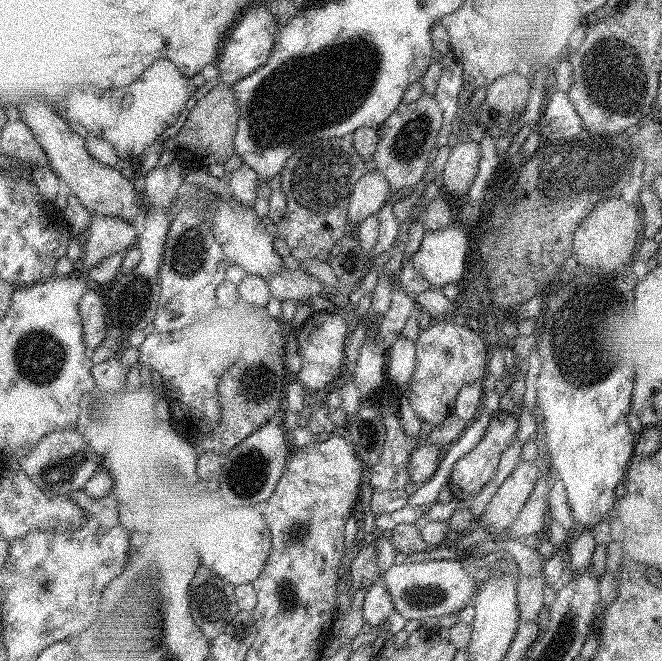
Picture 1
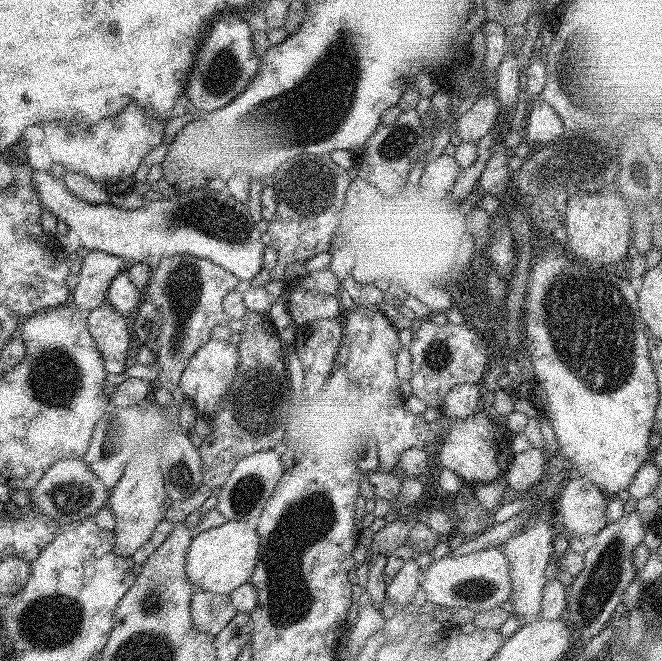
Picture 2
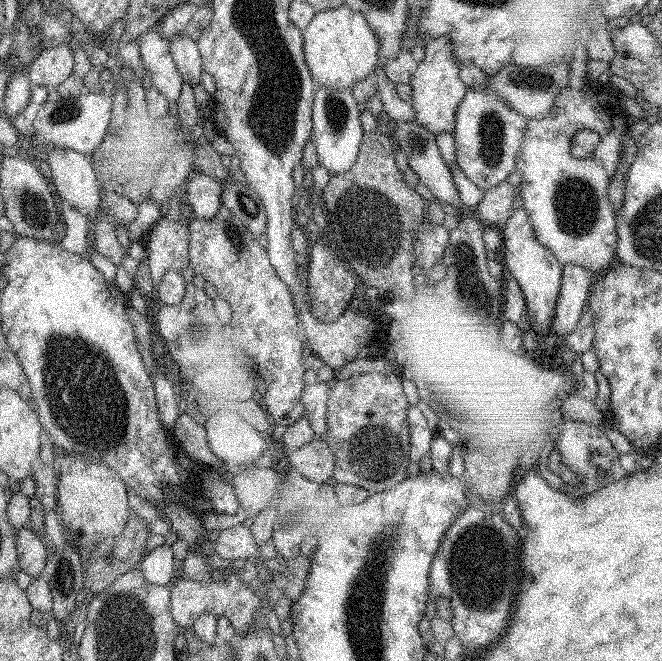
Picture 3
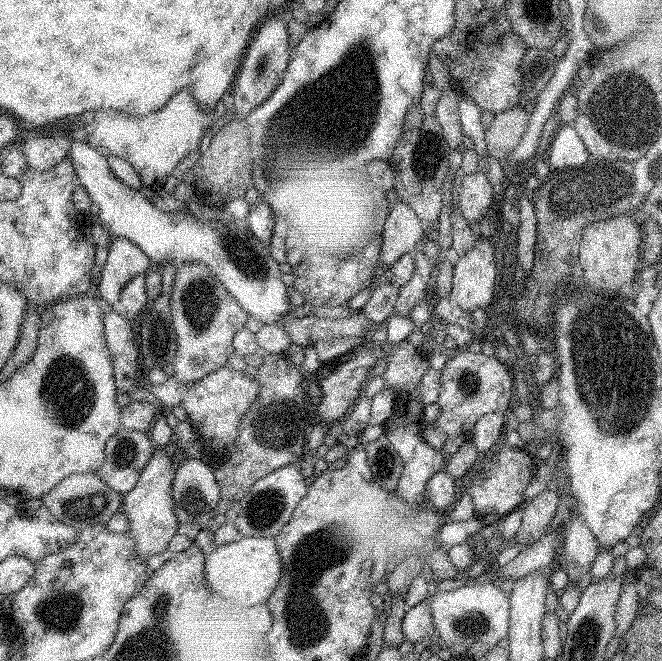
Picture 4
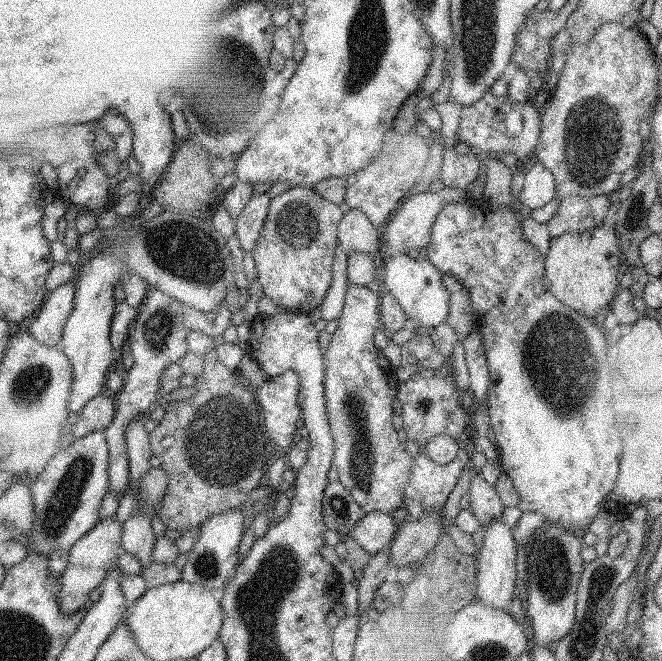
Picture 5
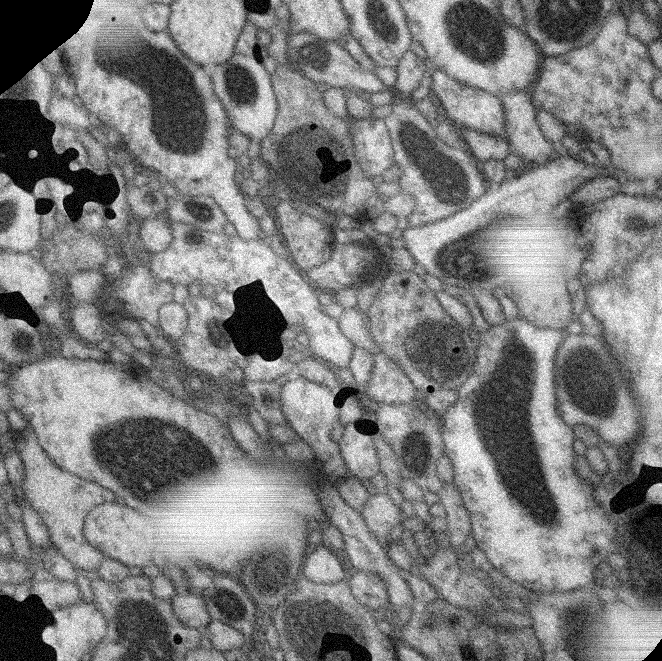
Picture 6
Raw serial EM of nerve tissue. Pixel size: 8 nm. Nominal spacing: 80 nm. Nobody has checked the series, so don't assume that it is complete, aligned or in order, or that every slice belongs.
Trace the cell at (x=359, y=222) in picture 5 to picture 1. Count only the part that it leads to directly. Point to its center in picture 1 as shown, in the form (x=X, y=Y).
(x=369, y=194)

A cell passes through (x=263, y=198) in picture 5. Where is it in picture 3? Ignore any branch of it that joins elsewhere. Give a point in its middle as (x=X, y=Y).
(x=421, y=434)

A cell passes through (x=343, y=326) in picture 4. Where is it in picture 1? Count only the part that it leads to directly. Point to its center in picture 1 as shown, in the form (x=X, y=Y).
(x=292, y=284)

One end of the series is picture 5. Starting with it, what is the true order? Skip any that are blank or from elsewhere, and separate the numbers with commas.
5, 3, 6, 2, 4, 1

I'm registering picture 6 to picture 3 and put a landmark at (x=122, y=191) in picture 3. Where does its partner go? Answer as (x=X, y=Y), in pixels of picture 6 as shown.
(x=84, y=269)

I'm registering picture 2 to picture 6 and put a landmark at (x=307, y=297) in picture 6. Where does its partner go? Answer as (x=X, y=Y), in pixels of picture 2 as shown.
(x=352, y=308)

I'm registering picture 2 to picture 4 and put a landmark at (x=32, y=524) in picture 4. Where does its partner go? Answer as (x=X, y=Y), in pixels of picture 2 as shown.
(x=25, y=522)

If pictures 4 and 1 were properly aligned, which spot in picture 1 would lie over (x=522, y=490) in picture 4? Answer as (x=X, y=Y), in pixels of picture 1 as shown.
(x=498, y=457)

